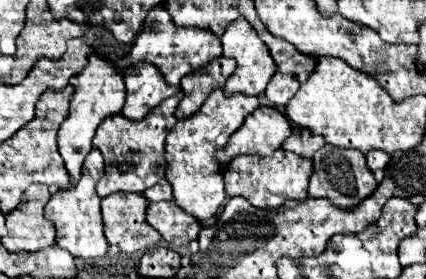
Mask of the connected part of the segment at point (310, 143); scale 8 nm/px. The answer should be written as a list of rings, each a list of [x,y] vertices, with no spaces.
[[[293,126],[291,136],[283,142],[281,148],[295,152],[299,156],[305,156],[305,158],[313,158],[313,154],[323,146],[325,146],[325,140],[321,136],[313,136],[313,132],[307,128]]]

